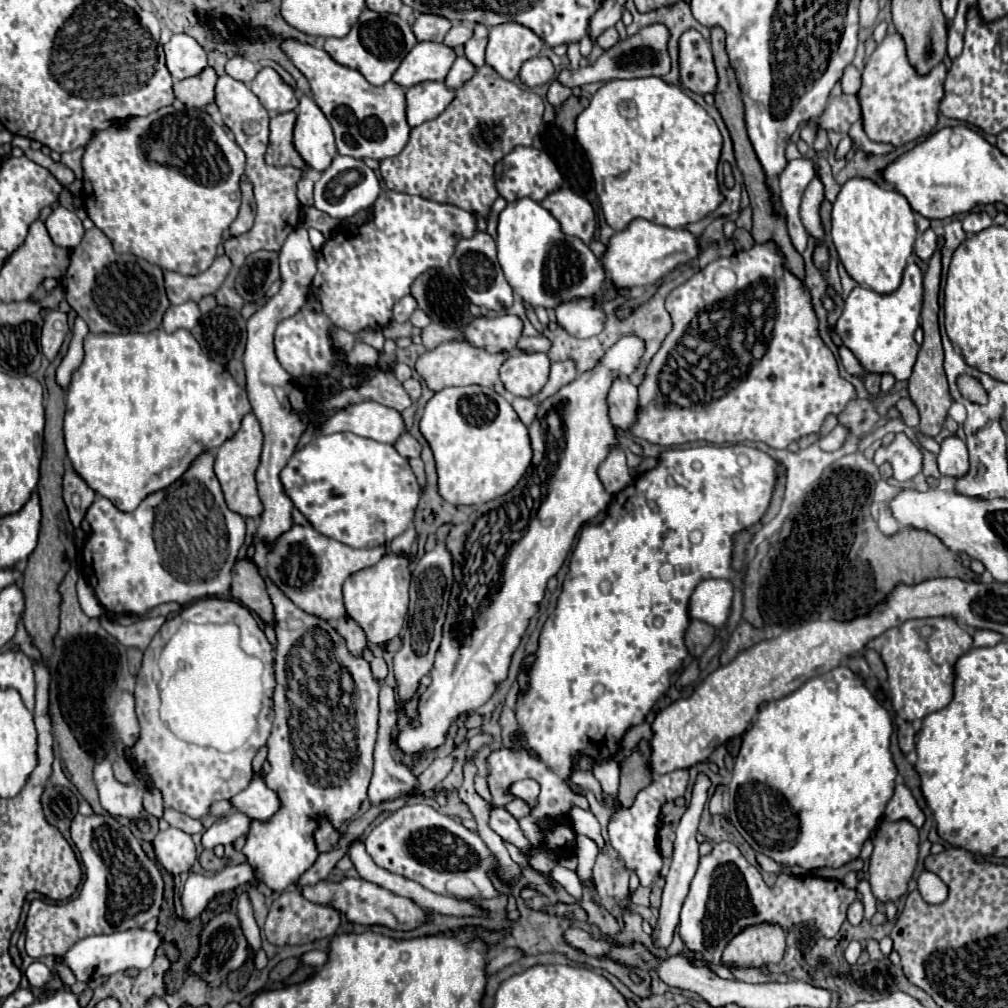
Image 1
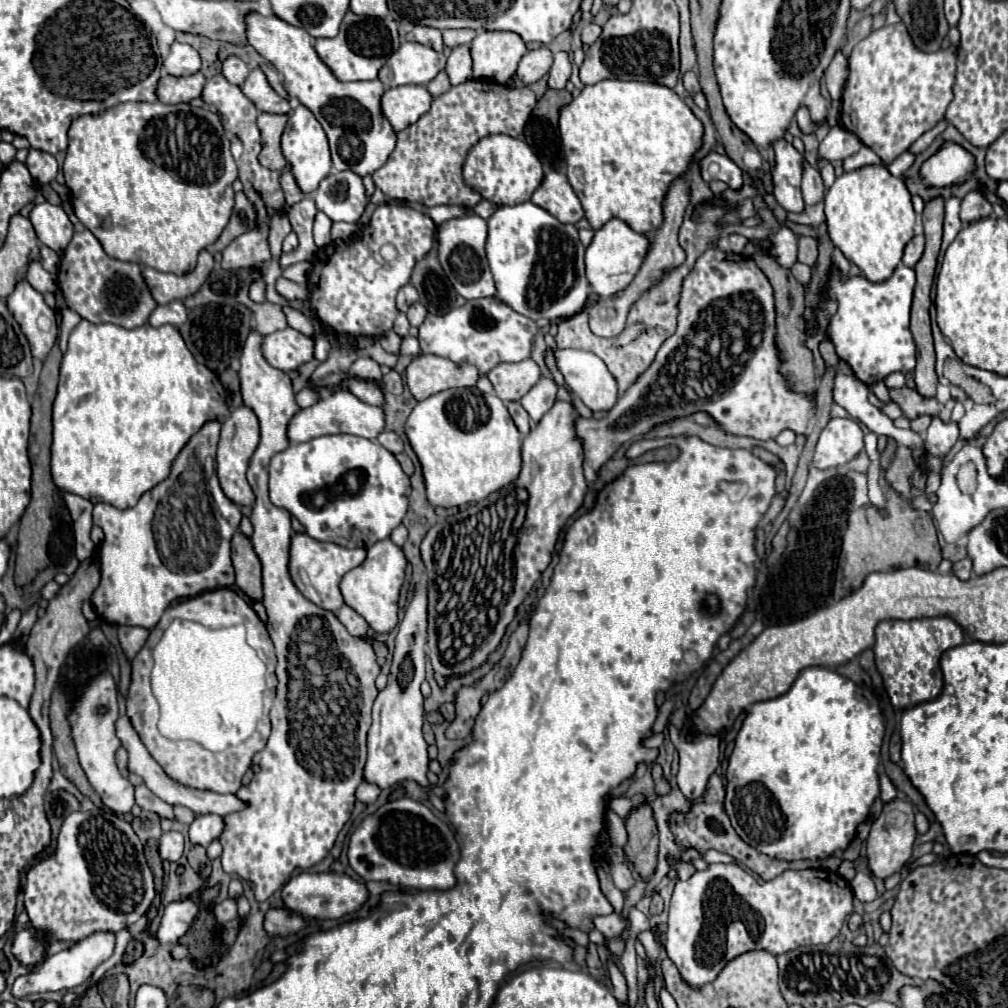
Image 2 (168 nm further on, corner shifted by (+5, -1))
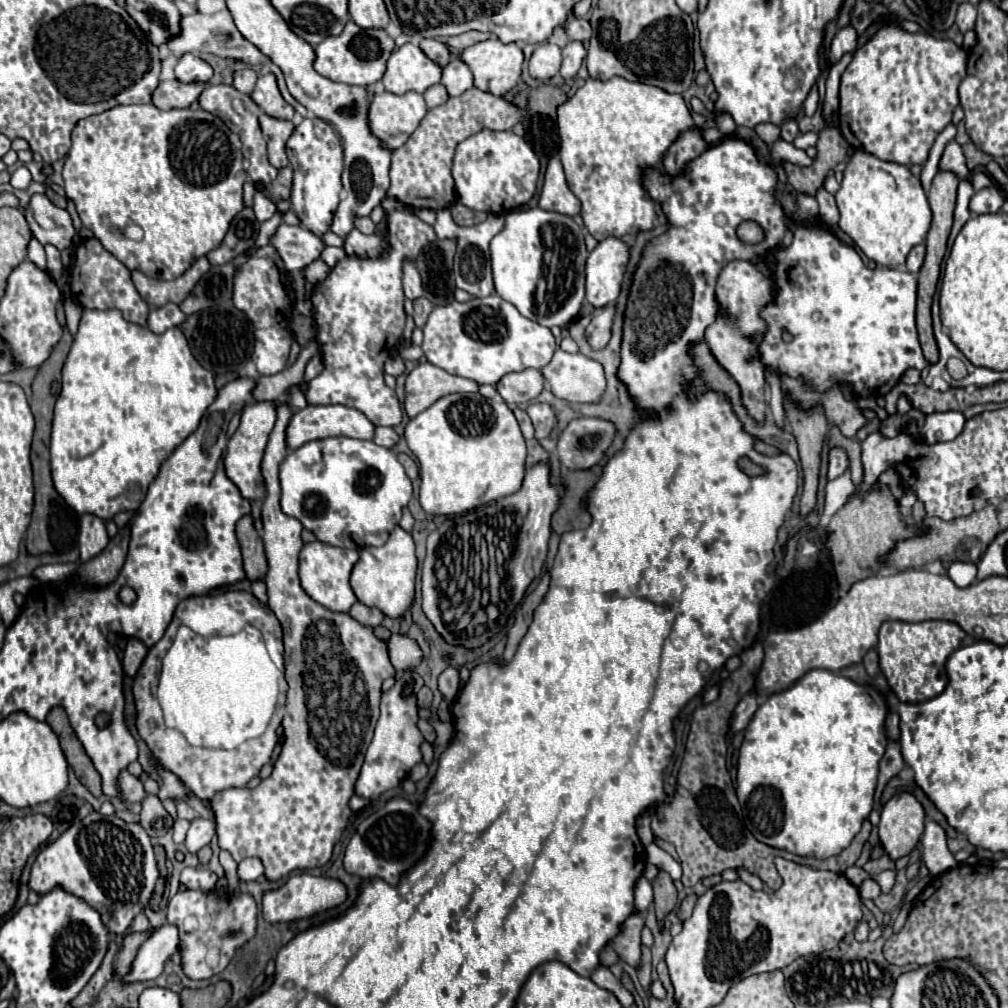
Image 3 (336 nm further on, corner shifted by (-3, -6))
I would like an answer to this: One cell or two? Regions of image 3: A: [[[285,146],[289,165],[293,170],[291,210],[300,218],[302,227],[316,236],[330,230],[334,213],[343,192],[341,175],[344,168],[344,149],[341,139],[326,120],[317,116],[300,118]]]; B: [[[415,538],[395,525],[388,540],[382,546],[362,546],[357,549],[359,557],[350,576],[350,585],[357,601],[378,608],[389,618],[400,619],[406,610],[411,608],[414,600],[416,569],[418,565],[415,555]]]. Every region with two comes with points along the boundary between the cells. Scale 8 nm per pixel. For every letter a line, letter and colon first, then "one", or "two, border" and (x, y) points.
A: one
B: one

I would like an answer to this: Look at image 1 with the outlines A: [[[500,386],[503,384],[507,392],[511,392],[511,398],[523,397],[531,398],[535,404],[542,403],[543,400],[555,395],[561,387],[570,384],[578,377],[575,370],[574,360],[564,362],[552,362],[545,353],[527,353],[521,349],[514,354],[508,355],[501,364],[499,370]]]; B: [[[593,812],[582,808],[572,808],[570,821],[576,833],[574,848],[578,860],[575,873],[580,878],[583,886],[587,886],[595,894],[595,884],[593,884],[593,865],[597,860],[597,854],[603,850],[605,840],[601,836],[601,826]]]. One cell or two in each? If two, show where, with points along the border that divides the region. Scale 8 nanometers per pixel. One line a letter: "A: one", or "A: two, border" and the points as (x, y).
A: two, border (550, 361), (546, 382), (531, 398)
B: two, border (576, 835), (580, 833), (590, 837), (600, 850)

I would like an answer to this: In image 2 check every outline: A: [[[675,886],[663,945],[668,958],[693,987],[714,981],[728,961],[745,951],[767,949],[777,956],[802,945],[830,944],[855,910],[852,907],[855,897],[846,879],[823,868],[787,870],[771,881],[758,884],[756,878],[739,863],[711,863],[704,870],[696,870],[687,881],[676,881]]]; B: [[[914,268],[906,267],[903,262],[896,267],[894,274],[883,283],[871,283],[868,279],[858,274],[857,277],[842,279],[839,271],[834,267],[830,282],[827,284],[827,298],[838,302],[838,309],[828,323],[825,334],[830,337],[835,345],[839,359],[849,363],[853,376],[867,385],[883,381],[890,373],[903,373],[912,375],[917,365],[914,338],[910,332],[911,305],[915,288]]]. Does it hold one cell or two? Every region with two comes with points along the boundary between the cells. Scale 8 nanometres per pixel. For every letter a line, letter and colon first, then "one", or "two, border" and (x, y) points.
A: one
B: one

